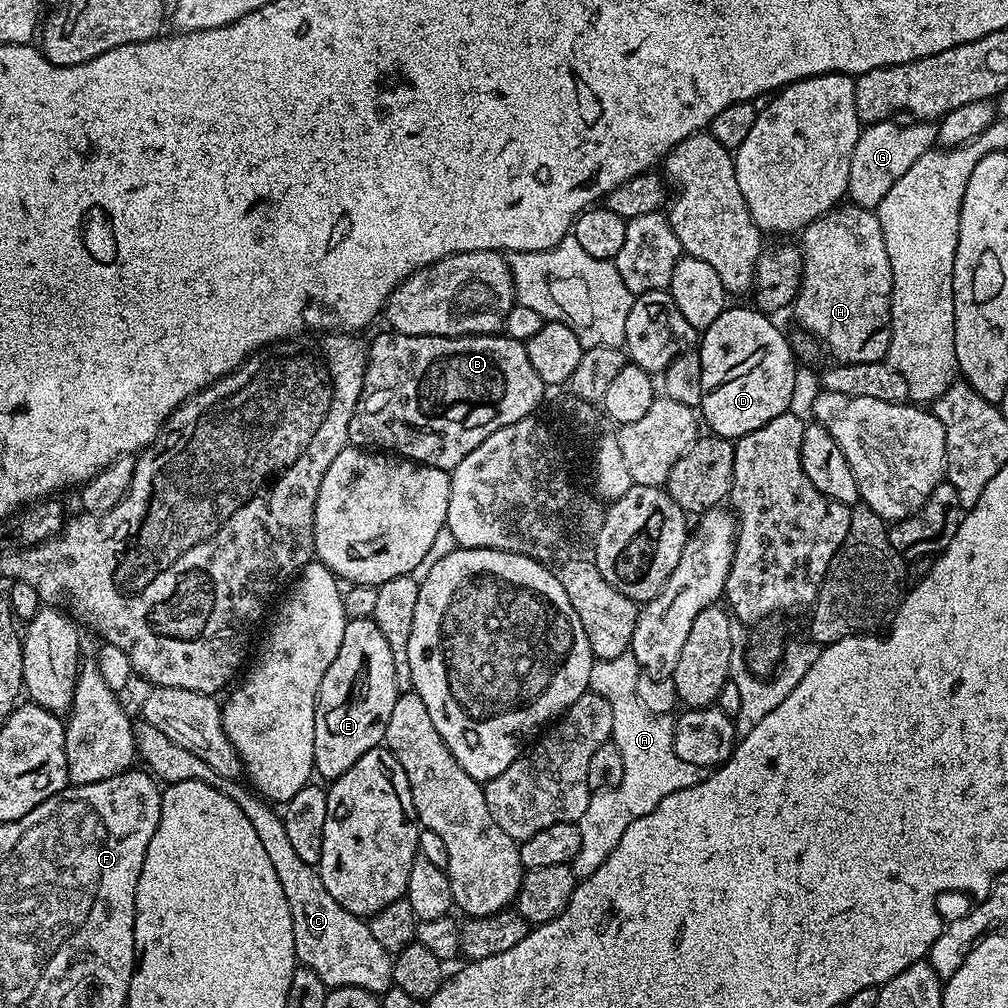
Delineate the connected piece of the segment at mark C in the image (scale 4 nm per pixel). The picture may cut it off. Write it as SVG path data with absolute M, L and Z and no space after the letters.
M229 781L229 786L226 786L228 797L251 819L258 840L265 847L266 854L273 863L278 882L282 885L282 892L286 894L294 926L297 961L303 967L314 970L322 978L325 987L358 986L359 989L383 994L392 986L391 953L375 941L365 919L353 915L334 901L330 892L326 890L317 867L302 862L302 858L295 853L294 846L287 837L283 817L277 811L275 813L258 792L245 783L242 785L234 781Z

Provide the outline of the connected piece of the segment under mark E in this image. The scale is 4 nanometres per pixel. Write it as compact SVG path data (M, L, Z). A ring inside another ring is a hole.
M349 619L346 630L342 634L342 646L338 646L338 658L330 662L330 670L322 678L322 686L316 699L316 717L314 718L314 772L321 781L336 780L362 754L371 748L381 747L386 734L386 722L390 722L390 714L394 710L394 702L398 693L394 682L394 658L390 655L390 646L386 638L382 638L382 630L369 619Z

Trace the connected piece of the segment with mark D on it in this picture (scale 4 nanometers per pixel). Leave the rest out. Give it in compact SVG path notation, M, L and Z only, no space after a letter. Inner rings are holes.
M728 306L699 337L702 396L698 412L703 423L708 423L711 435L745 436L793 407L798 360L790 340L788 344L768 320L771 319L755 307Z

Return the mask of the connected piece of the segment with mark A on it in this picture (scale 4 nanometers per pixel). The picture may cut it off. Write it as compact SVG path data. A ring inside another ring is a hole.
M631 651L623 652L618 658L596 660L590 670L589 689L606 698L614 713L610 740L622 754L624 773L618 787L609 788L606 792L592 792L588 797L586 814L582 814L578 822L582 846L570 865L577 881L590 878L590 874L594 874L594 870L610 858L610 850L618 846L630 822L642 818L642 814L650 814L650 810L654 810L662 798L674 794L674 790L686 790L686 786L694 786L702 779L702 769L678 758L674 748L676 734L673 717L651 712L642 706L636 693L636 678L641 672Z

